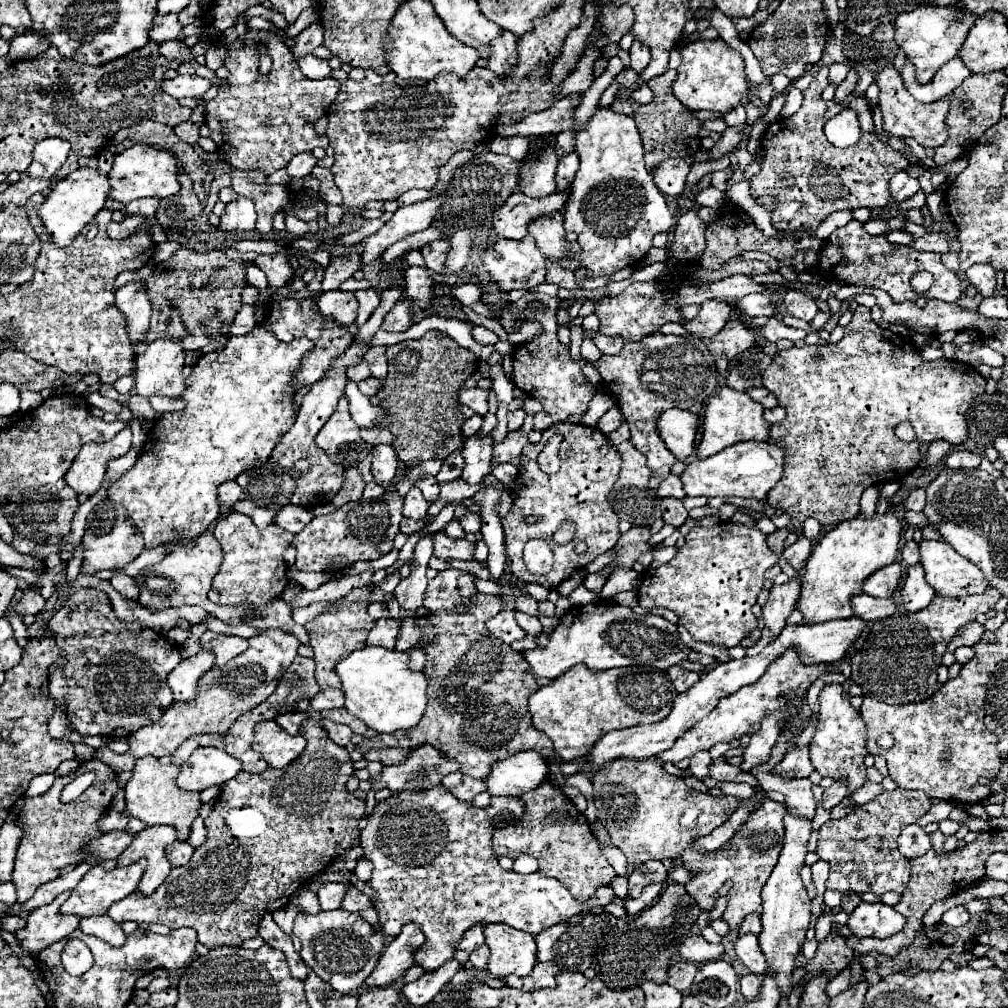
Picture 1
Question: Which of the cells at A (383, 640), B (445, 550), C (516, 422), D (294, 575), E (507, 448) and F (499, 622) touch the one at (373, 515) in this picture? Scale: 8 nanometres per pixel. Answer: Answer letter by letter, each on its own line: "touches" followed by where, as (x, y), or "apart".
A: apart
B: apart
C: apart
D: touches (314, 571)
E: apart
F: apart

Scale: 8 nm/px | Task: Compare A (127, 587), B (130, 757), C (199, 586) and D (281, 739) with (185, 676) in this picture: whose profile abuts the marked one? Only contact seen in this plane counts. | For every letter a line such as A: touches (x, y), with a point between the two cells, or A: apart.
A: apart
B: touches (196, 688)
C: apart
D: apart

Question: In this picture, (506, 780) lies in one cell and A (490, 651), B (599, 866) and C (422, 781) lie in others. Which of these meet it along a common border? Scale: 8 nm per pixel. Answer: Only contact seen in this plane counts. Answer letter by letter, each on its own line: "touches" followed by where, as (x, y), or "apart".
A: touches (514, 754)
B: touches (534, 788)
C: apart

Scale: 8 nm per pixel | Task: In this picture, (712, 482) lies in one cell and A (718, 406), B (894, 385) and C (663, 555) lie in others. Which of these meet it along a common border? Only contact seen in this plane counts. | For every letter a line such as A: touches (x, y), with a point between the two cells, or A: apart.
A: touches (729, 446)
B: touches (782, 466)
C: apart

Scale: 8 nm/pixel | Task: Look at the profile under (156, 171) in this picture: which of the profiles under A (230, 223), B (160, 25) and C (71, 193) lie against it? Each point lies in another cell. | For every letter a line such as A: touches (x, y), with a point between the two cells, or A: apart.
A: apart
B: apart
C: touches (108, 186)

